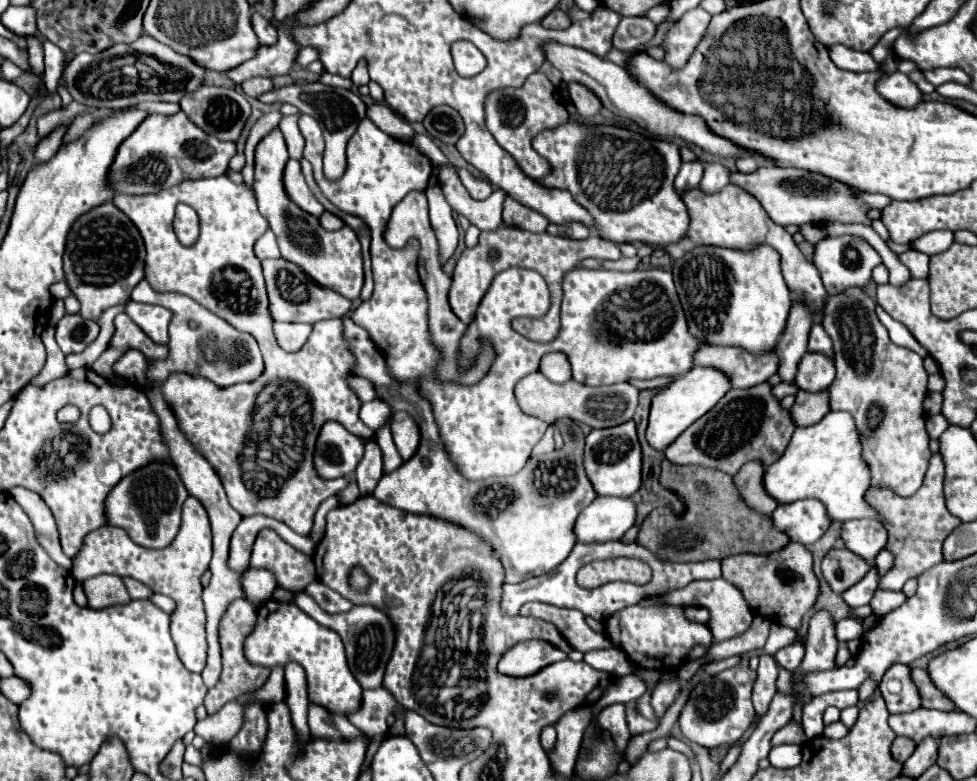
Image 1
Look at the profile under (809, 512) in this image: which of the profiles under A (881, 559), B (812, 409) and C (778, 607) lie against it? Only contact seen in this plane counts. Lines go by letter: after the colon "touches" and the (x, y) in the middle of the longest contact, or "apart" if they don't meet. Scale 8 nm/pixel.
A: apart
B: apart
C: touches (799, 542)

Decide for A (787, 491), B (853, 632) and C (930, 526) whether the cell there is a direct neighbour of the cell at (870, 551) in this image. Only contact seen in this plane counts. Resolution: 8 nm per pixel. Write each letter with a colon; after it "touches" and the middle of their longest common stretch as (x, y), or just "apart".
A: touches (860, 518)
B: apart
C: touches (885, 530)

